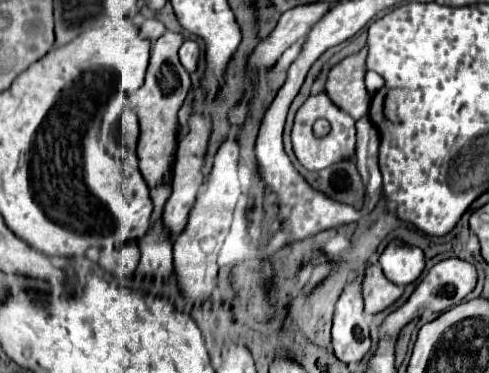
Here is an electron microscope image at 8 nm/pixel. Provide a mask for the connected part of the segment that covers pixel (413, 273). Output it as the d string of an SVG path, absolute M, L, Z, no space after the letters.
M390 242L380 256L380 264L384 274L396 286L408 286L422 274L426 260L420 248L402 242Z

